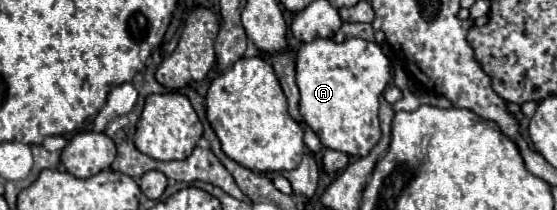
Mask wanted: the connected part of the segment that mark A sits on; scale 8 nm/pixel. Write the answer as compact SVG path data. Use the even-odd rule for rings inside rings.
M316 38L302 44L296 52L296 84L300 88L300 116L316 132L324 148L340 150L350 156L366 156L372 146L380 140L378 122L378 100L388 86L392 76L392 66L382 48L376 42L366 42L362 38L346 38L344 42L334 42L330 38Z

